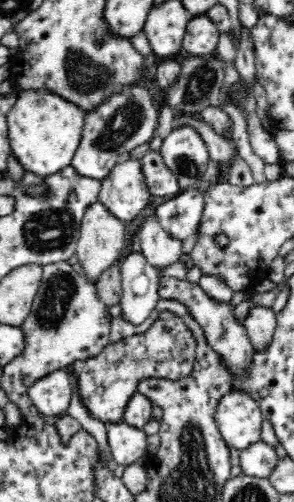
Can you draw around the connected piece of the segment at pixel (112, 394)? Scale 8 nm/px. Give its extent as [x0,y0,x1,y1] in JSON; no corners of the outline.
[75,313,195,424]

